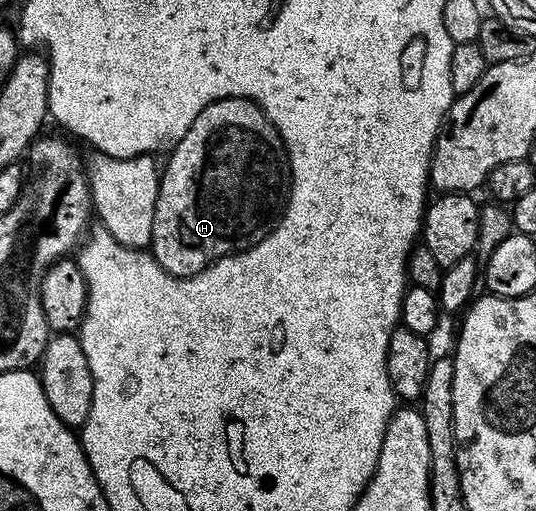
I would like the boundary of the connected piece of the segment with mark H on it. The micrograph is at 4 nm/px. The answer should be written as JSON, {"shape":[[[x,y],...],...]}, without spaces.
{"shape":[[[217,100],[216,102],[212,102],[206,108],[202,108],[200,110],[200,114],[195,116],[194,121],[192,122],[192,126],[186,129],[185,134],[183,134],[180,139],[178,139],[178,143],[173,145],[169,149],[168,155],[170,157],[166,160],[166,168],[161,169],[160,179],[158,181],[158,197],[156,198],[156,210],[152,214],[152,238],[150,239],[149,251],[152,253],[154,257],[154,261],[158,263],[162,269],[168,274],[172,274],[173,276],[194,276],[197,272],[203,272],[208,265],[214,263],[215,260],[220,256],[228,256],[231,252],[242,252],[245,248],[250,248],[253,244],[259,244],[262,239],[270,233],[270,231],[274,228],[275,224],[278,223],[278,220],[282,216],[282,211],[286,208],[286,202],[290,194],[290,163],[288,162],[288,158],[286,157],[286,147],[282,145],[282,139],[280,138],[280,134],[277,130],[272,126],[272,122],[268,122],[268,118],[264,114],[264,110],[260,110],[260,106],[254,103],[253,100]]]}

